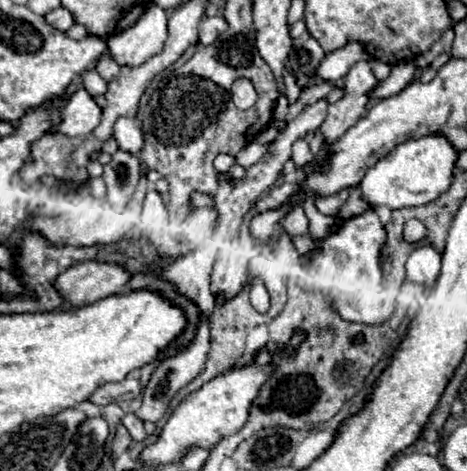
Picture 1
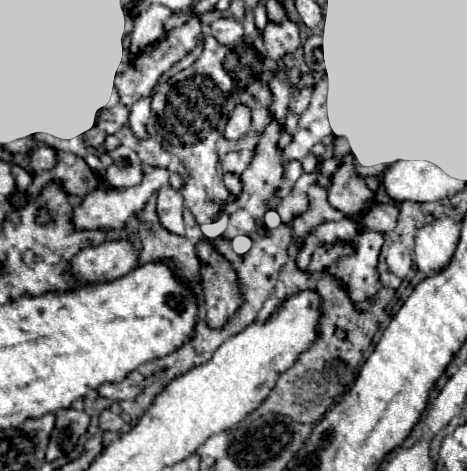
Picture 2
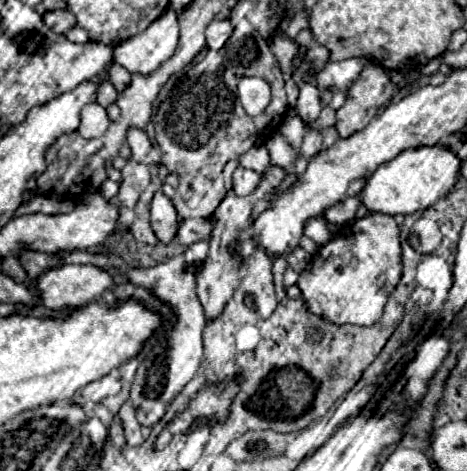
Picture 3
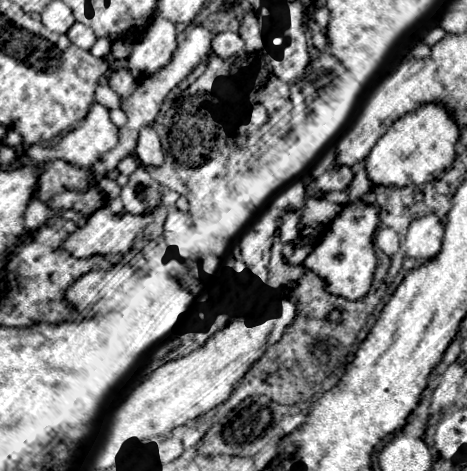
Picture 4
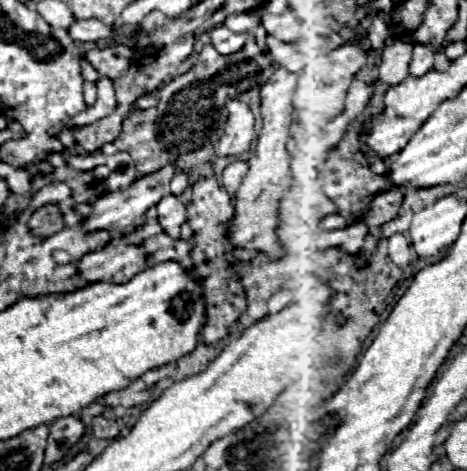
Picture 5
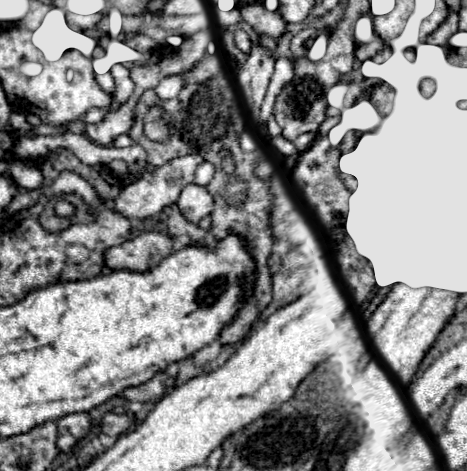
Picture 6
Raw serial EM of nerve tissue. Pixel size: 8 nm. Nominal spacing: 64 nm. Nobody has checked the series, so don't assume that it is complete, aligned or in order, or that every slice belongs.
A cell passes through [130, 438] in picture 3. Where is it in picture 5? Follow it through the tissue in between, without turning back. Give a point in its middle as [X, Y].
[103, 429]

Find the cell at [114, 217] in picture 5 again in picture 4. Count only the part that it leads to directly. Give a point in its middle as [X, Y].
[106, 235]

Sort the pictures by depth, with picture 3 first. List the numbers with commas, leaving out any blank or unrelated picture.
3, 1, 4, 2, 5, 6

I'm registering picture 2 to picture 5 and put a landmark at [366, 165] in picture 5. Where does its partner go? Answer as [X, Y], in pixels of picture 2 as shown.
[366, 174]

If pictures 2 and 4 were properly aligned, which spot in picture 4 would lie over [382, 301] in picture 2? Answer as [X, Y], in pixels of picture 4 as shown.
[373, 283]

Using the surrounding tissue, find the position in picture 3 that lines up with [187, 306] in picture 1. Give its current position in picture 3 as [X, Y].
[177, 304]

